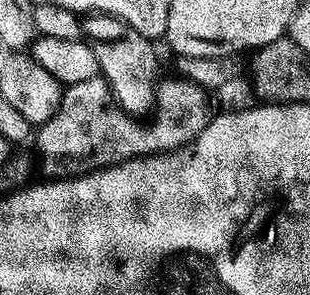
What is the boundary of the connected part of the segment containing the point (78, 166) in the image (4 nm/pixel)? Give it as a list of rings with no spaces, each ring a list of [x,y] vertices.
[[[104,77],[79,81],[75,85],[65,87],[55,117],[40,124],[35,131],[35,143],[37,139],[37,147],[41,150],[40,170],[42,167],[47,173],[46,176],[64,179],[75,175],[86,175],[88,171],[100,171],[103,167],[114,167],[116,163],[138,159],[140,155],[160,155],[162,151],[178,151],[180,147],[185,147],[192,139],[199,137],[199,133],[203,133],[203,129],[209,124],[210,96],[204,87],[193,83],[189,78],[177,78],[179,79],[162,78],[158,82],[155,106],[151,111],[153,120],[150,123],[141,123],[145,121],[130,115],[128,111],[122,111],[113,97],[109,82]]]

